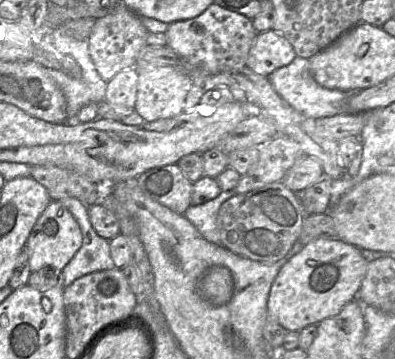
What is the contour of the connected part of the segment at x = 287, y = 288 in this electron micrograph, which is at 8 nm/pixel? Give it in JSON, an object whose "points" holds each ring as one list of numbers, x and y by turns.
{"points":[[319,237,304,246,279,270,269,292,267,301,268,320,276,322,287,331,300,332,309,325,338,315,351,301,356,299,367,270,367,261,360,249,337,237]]}

